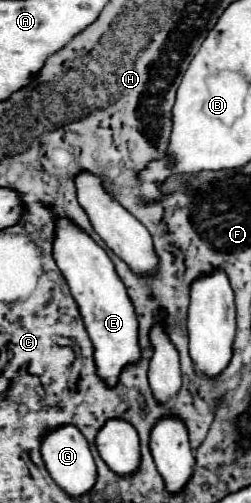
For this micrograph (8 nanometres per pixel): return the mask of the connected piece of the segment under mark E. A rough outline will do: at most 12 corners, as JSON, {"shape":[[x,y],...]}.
{"shape":[[56,217],[52,255],[116,385],[140,359],[136,313],[114,263]]}

